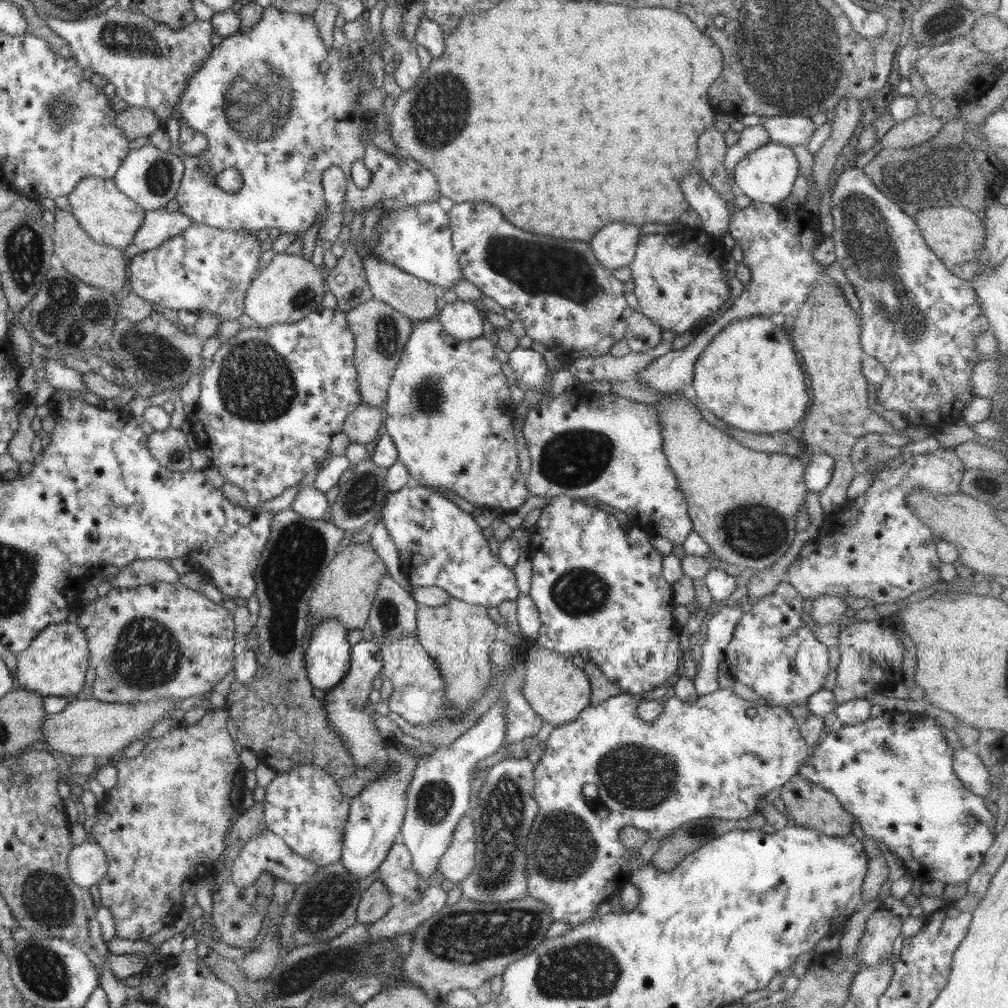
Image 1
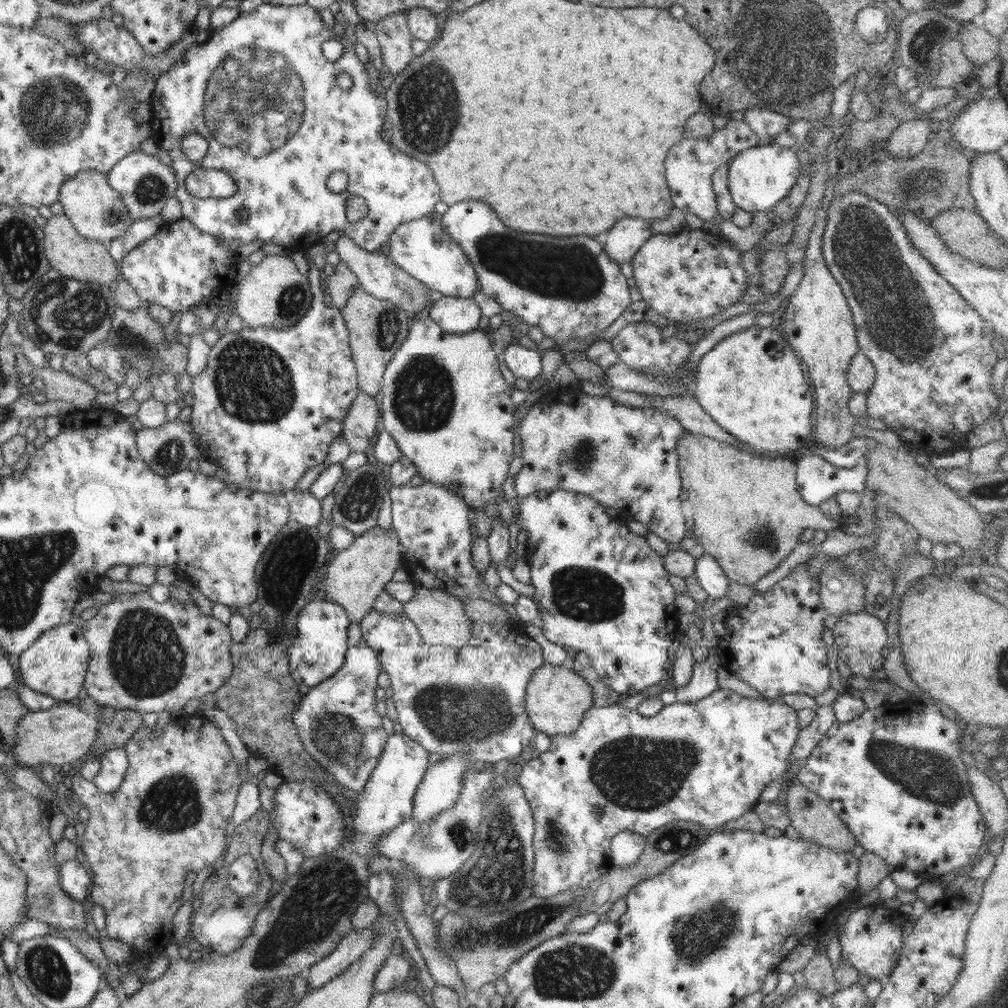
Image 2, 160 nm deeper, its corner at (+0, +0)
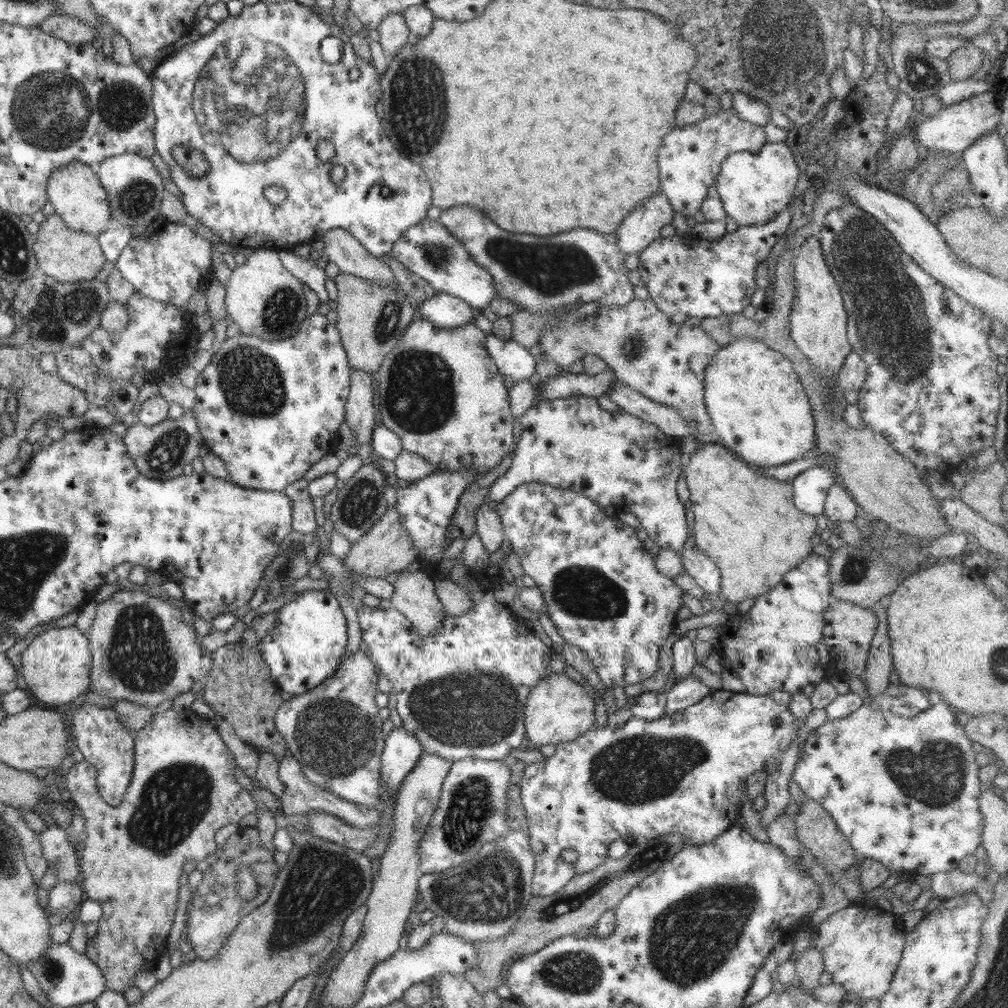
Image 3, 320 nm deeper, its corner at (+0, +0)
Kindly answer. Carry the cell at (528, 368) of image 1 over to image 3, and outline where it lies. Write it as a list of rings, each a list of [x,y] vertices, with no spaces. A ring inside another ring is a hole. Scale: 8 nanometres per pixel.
[[[491,332],[485,336],[485,347],[495,366],[505,378],[523,381],[534,374],[536,351],[524,348],[511,339],[502,340]]]

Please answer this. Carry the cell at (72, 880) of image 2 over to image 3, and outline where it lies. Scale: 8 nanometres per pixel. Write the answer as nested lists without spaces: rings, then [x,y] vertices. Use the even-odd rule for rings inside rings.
[[[80,879],[74,882],[58,882],[49,892],[48,903],[50,911],[54,916],[49,920],[49,924],[54,926],[64,921],[70,913],[81,904],[82,889]]]

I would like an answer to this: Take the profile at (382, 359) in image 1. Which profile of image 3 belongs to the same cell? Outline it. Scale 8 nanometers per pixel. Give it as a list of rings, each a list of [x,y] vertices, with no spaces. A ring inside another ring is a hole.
[[[342,272],[333,279],[338,289],[334,304],[337,310],[335,325],[349,365],[374,377],[384,357],[396,348],[417,308],[404,292],[397,293],[388,287],[381,287],[372,281]]]

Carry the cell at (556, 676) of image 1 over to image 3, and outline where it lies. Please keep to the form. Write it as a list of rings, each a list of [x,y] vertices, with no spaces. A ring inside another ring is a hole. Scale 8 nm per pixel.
[[[552,673],[532,688],[525,704],[526,738],[537,748],[546,744],[570,742],[591,729],[596,721],[595,699],[566,674]]]

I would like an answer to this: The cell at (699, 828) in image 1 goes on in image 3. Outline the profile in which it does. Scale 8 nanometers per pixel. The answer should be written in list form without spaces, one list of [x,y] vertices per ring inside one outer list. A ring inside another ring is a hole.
[[[664,834],[648,840],[646,843],[631,846],[626,855],[620,859],[608,857],[599,867],[590,872],[574,875],[568,884],[550,897],[533,895],[528,901],[522,917],[516,923],[517,928],[496,941],[476,941],[472,944],[475,950],[475,967],[464,976],[473,988],[482,996],[493,989],[499,982],[504,963],[526,954],[540,951],[562,936],[576,935],[583,928],[594,927],[604,912],[617,908],[617,904],[641,880],[650,876],[665,862],[672,860],[686,841],[681,834]]]

